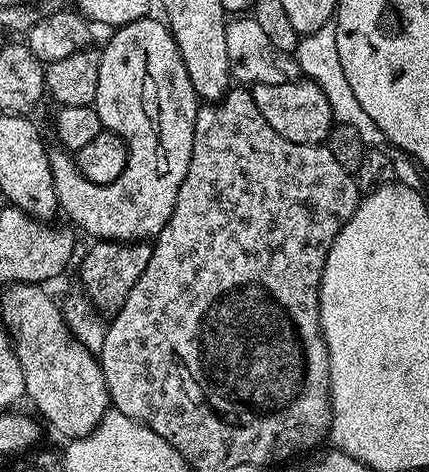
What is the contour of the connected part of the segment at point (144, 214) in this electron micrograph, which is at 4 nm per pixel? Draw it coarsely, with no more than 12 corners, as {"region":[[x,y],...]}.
{"region":[[118,26],[93,103],[127,145],[95,185],[49,152],[94,240],[152,240],[187,177],[199,100],[168,26]]}

